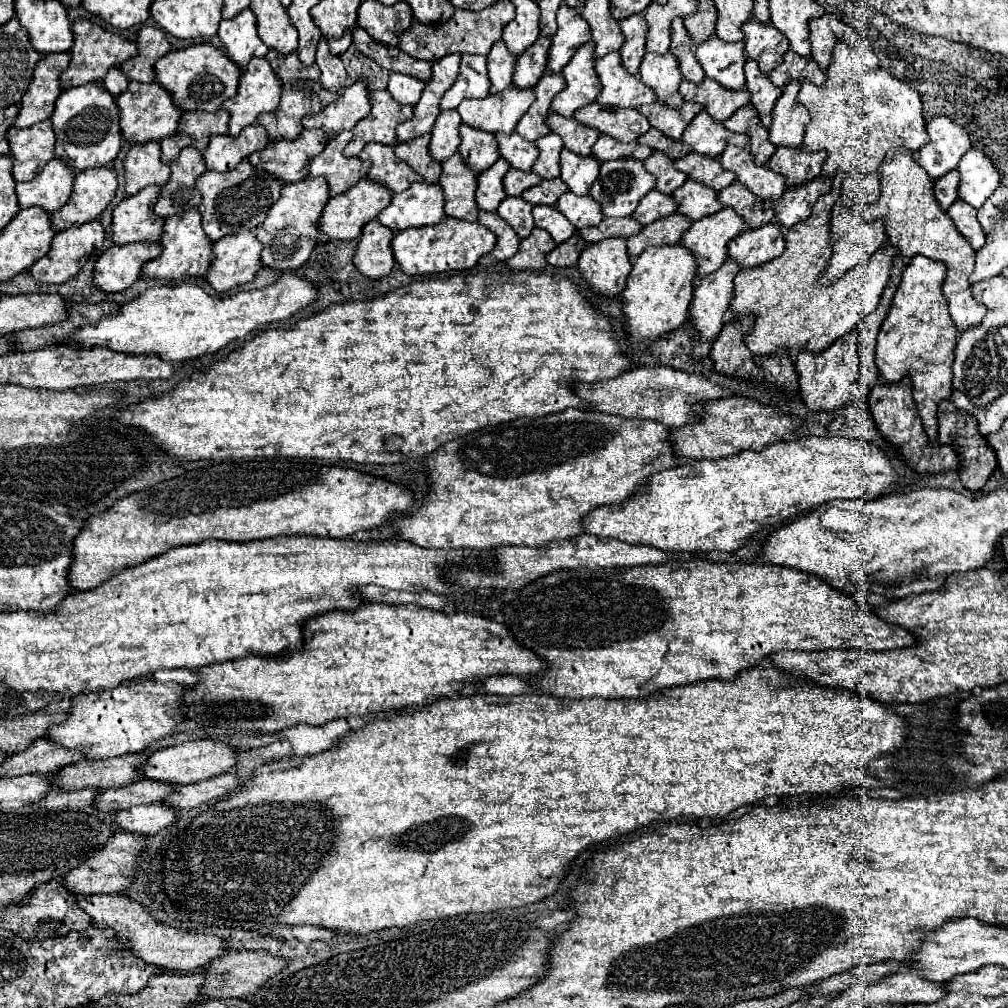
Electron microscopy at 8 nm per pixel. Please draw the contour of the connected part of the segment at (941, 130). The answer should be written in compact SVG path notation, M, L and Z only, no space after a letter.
M934 117L926 125L926 131L930 141L920 149L916 161L932 179L940 179L948 171L956 169L958 161L970 149L970 139L964 129L948 117Z

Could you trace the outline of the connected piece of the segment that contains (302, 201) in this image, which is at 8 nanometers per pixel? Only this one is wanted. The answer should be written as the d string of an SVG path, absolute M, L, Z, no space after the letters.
M322 177L304 179L304 181L282 187L280 199L270 207L270 213L266 213L264 223L256 227L256 237L264 245L264 251L260 253L264 267L270 267L274 271L286 271L286 269L304 267L308 263L318 237L316 221L320 219L328 199L330 199L328 183Z

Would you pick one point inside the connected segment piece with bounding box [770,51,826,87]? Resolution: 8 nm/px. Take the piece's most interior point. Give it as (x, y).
(798, 68)

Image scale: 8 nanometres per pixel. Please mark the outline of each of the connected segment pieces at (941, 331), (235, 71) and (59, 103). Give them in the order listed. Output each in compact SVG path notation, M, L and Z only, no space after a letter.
M922 255L912 257L876 341L876 367L882 381L890 385L910 377L912 395L930 441L938 441L938 403L948 401L952 395L952 361L958 337L942 295L944 277L946 267L940 261Z
M208 43L166 53L156 61L154 71L156 83L170 91L174 105L182 111L218 111L226 99L234 97L242 73L220 49Z
M88 83L62 91L56 99L56 109L50 121L56 133L54 157L64 161L74 173L106 167L116 159L122 143L118 107L114 103L114 97L102 87L102 83Z

